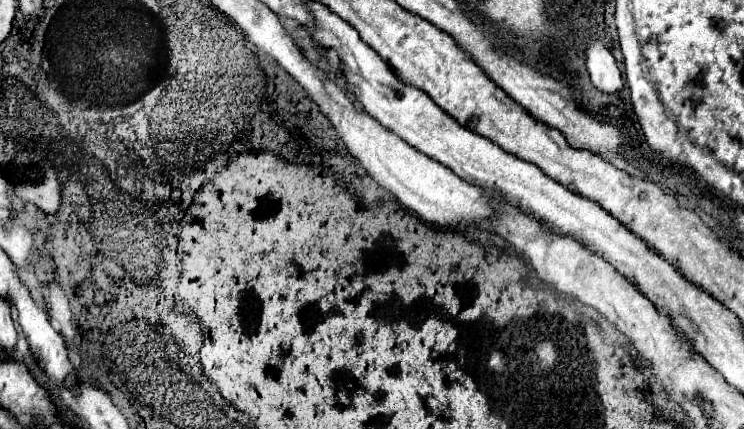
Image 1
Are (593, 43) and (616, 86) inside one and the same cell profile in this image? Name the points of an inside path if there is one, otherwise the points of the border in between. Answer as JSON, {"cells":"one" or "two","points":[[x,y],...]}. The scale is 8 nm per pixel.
{"cells":"one","points":[[601,65]]}

